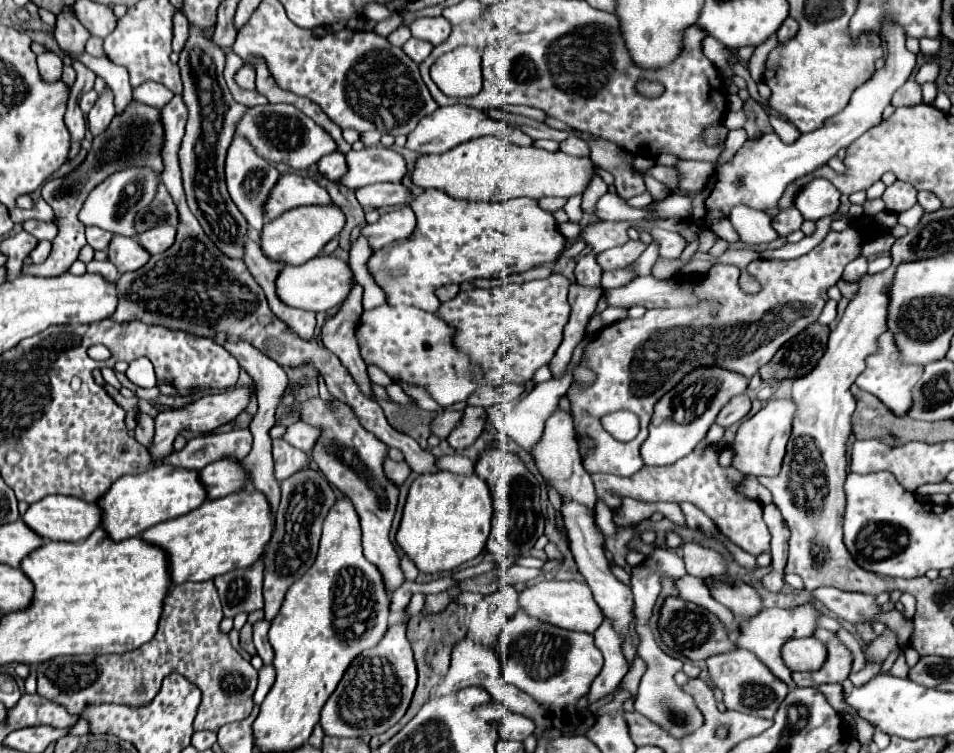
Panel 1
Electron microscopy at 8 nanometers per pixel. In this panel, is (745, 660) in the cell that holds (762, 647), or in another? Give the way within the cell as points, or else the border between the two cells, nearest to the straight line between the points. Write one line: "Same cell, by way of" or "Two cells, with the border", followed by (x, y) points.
Two cells, with the border (736, 648), (752, 651), (757, 656), (757, 659), (760, 659), (761, 663), (764, 663), (769, 668), (769, 671), (773, 672), (773, 675), (784, 681)

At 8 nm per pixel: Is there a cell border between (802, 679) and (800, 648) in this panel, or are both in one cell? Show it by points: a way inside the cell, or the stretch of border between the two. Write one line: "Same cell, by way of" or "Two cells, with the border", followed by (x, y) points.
Two cells, with the border (792, 672), (813, 672), (819, 670), (825, 664), (828, 653), (826, 645), (821, 640), (818, 640), (813, 636)

